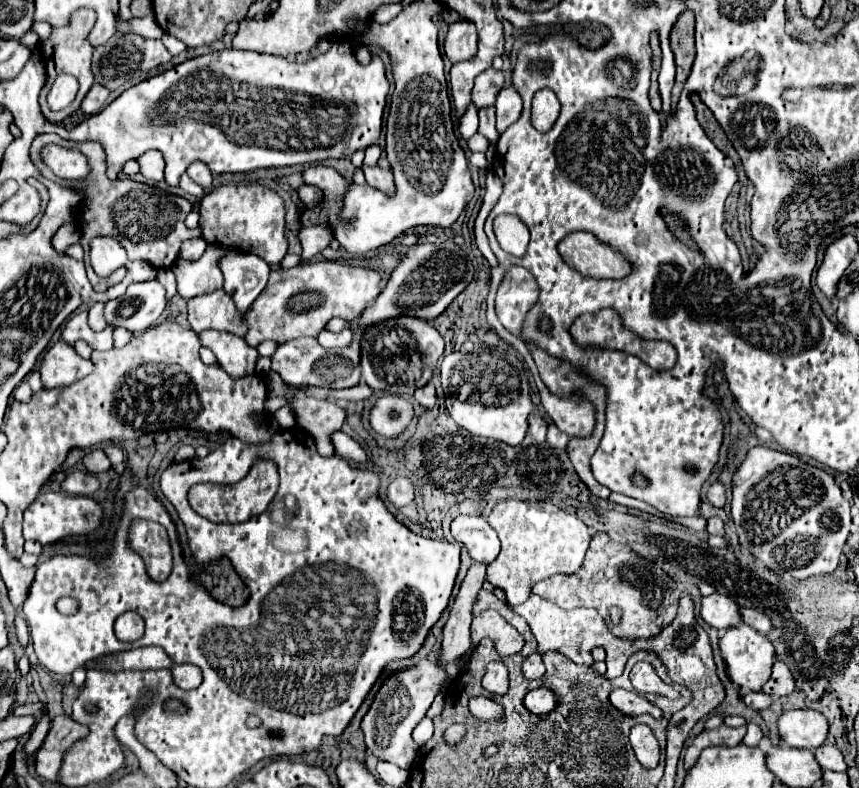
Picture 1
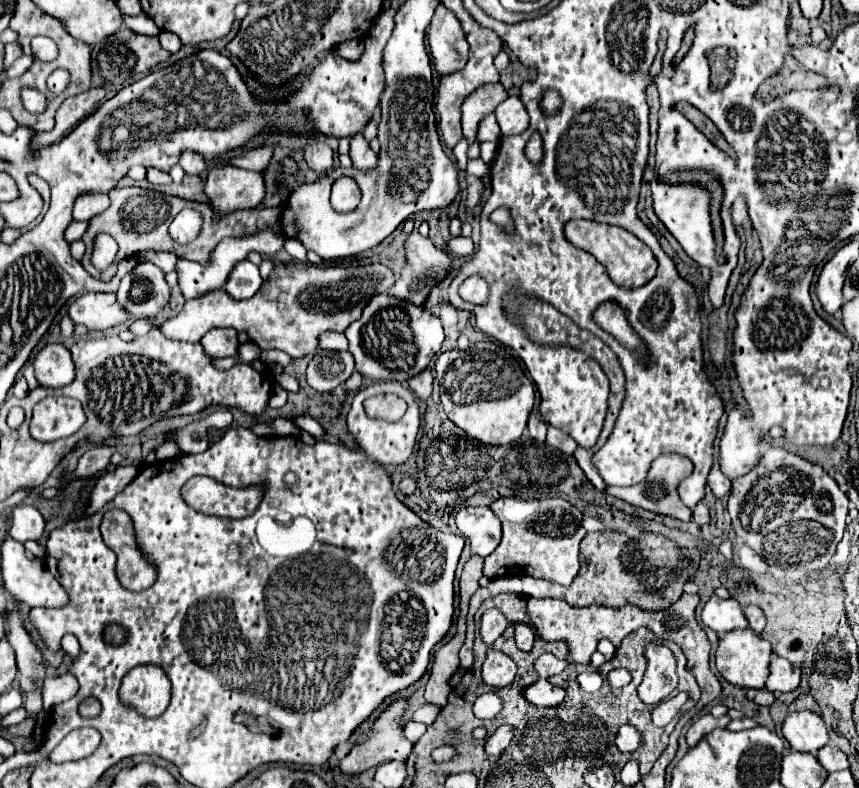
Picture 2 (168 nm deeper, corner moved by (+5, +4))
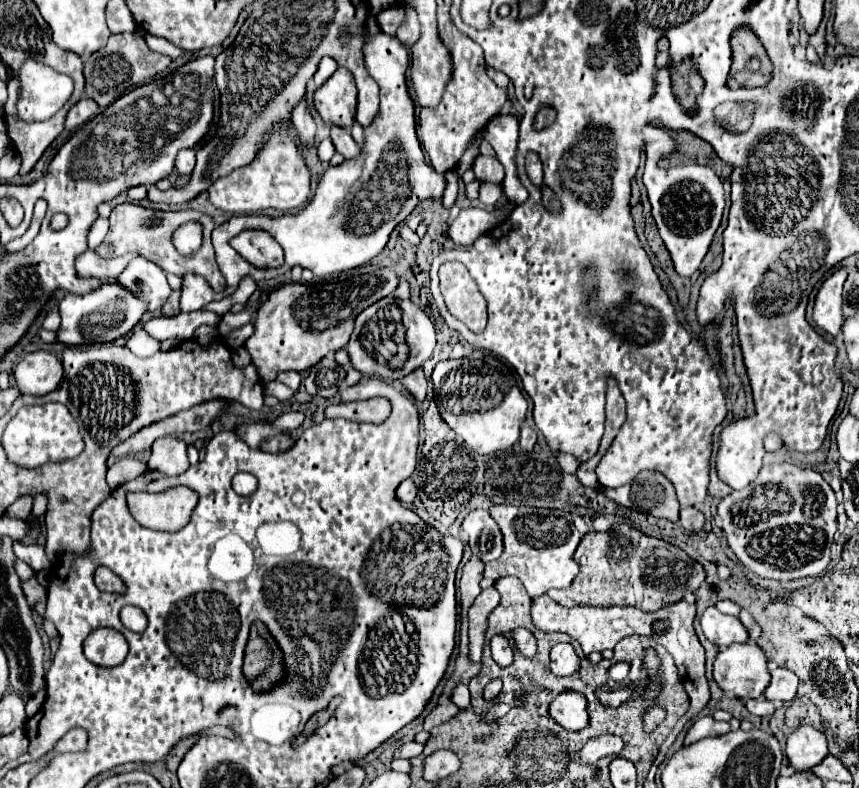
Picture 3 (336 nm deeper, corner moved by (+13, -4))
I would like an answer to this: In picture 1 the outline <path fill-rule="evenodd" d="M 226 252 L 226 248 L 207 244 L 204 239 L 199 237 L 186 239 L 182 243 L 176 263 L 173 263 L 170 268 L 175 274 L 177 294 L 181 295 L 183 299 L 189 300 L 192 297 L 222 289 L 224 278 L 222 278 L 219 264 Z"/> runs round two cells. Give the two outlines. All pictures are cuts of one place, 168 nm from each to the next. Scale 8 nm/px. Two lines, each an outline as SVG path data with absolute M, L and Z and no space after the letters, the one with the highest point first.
M194 237L193 239L186 239L180 248L178 259L187 261L197 261L205 252L207 243L204 239Z
M210 244L206 248L197 261L177 259L170 268L175 274L177 294L183 299L189 300L198 295L213 293L224 287L219 264L227 250Z

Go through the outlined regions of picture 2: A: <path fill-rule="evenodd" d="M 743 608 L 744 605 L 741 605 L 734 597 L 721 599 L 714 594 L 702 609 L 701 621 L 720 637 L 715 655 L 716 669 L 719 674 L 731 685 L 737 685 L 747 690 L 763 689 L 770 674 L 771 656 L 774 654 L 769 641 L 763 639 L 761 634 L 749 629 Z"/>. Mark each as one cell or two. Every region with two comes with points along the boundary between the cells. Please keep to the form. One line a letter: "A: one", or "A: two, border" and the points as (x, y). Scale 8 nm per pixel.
A: two, border (748, 628), (733, 628), (726, 631), (720, 637)

